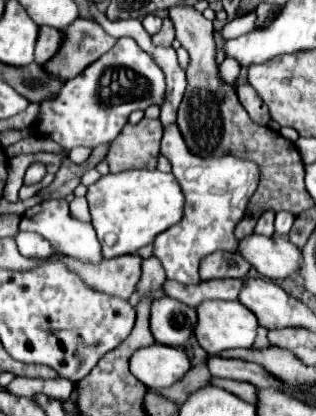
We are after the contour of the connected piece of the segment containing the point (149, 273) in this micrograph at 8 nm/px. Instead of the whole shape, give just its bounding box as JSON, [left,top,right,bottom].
[137,256,167,294]

